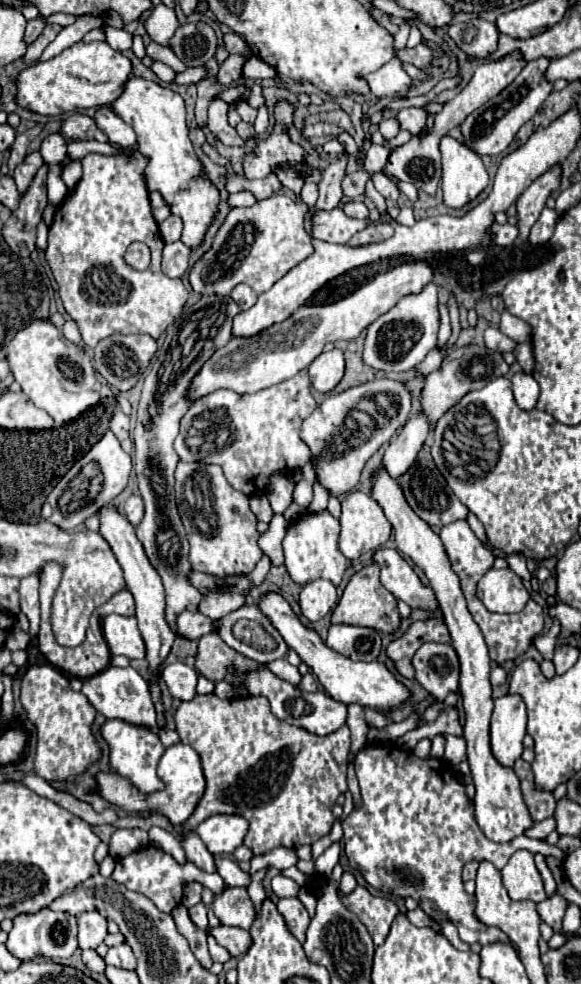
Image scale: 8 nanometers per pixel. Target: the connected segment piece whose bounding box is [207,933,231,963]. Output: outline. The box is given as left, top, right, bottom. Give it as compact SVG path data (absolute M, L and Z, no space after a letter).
M207 933L207 945L209 945L209 953L211 953L213 961L219 961L219 963L227 963L227 961L231 959L229 951L227 951L225 947L221 947L221 945L219 945L219 943L213 939L213 935L211 935L211 933Z

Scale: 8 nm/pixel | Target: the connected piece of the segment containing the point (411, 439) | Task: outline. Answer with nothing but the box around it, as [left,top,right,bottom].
[383,411,431,479]

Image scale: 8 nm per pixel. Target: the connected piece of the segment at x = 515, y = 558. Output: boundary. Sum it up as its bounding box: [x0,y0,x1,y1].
[505,553,529,581]

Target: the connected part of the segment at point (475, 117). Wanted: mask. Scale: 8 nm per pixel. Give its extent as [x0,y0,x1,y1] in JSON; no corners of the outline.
[461,59,551,155]

